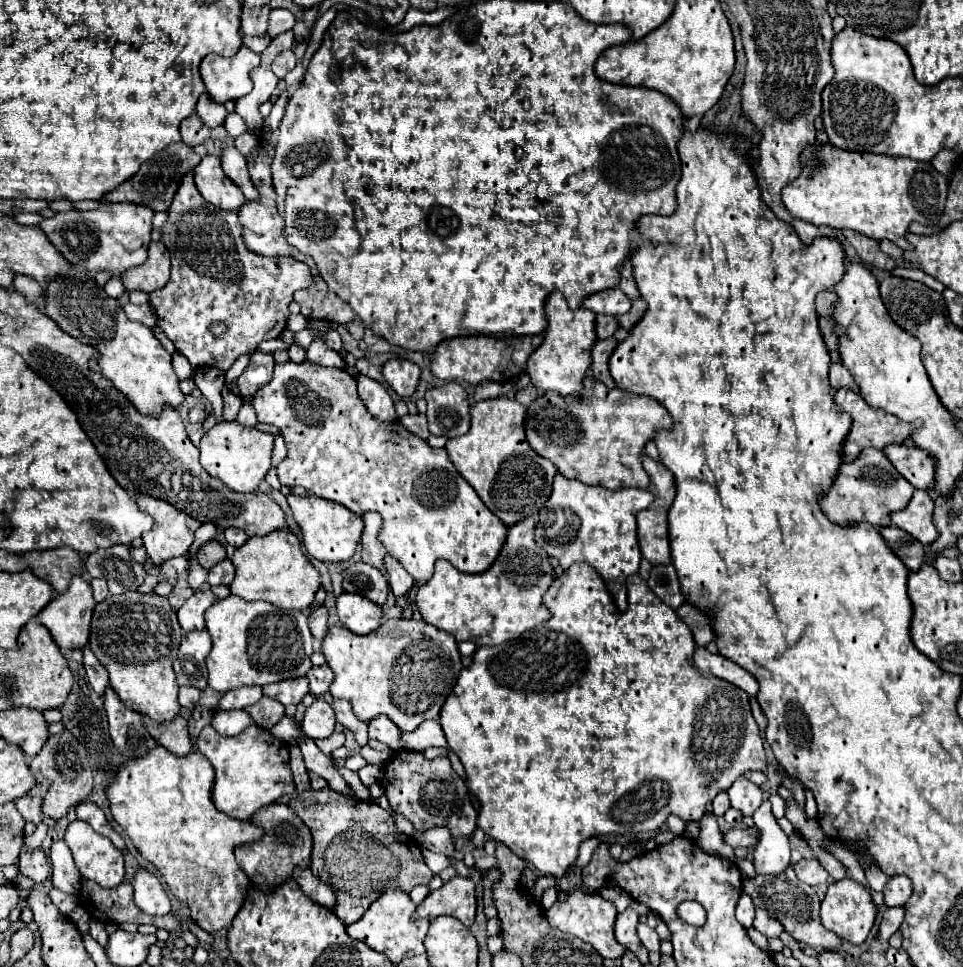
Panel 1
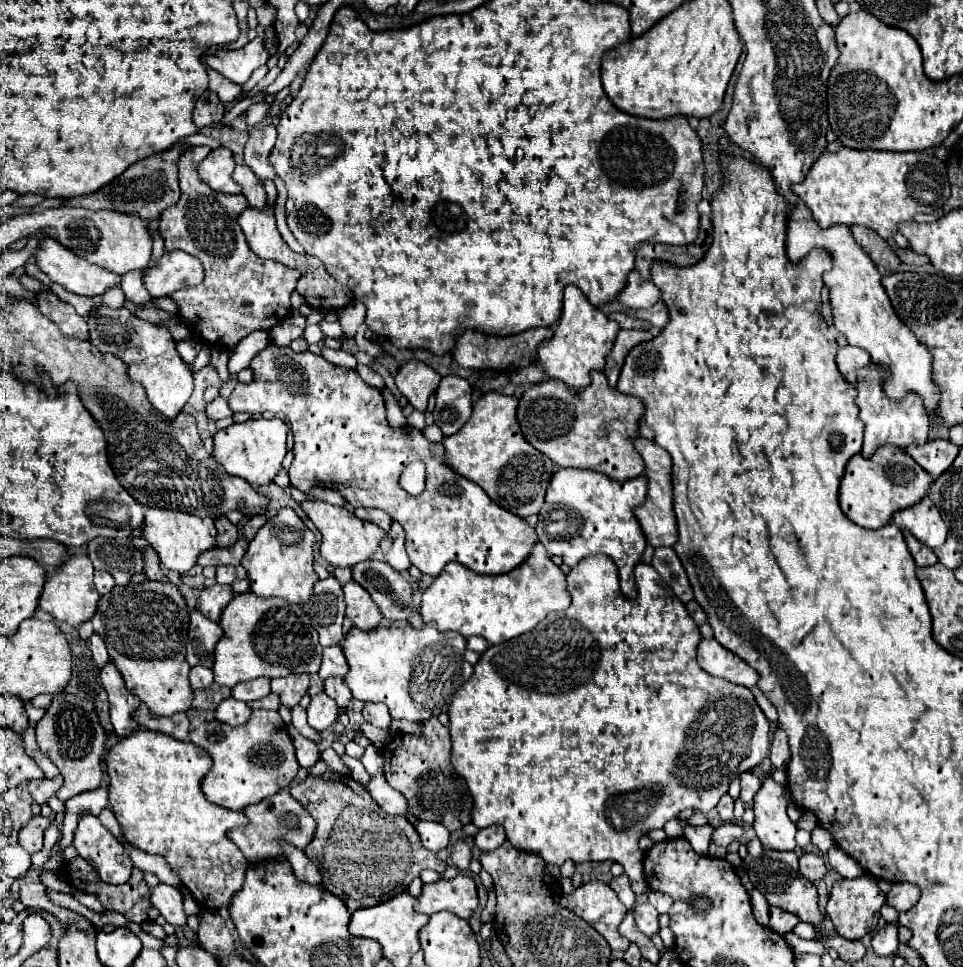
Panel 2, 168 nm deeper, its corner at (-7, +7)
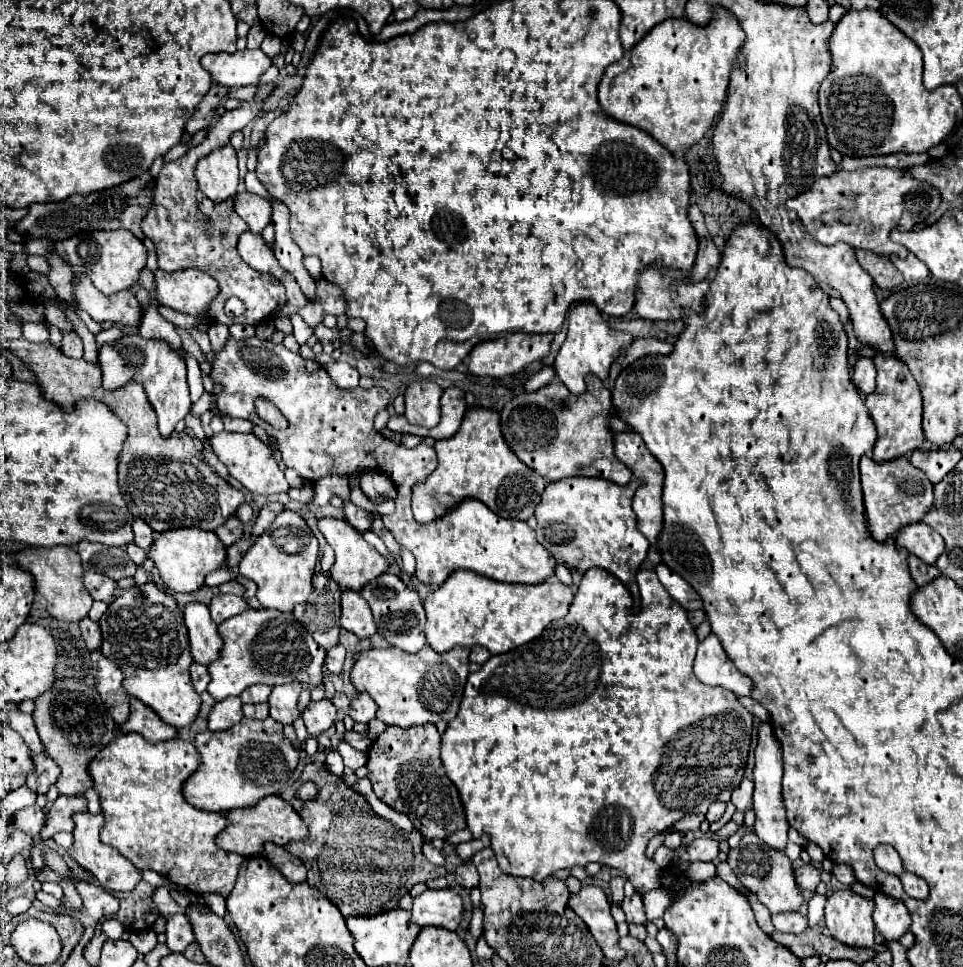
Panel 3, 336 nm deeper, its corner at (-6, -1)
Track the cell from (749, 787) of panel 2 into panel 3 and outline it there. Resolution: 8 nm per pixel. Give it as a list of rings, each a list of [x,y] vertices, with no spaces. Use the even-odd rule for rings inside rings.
[[[743,779],[739,787],[733,789],[731,803],[737,807],[737,811],[743,811],[743,813],[753,807],[753,781],[751,779]]]

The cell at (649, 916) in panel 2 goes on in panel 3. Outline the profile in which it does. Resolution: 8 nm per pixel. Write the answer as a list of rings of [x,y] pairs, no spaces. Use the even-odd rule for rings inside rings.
[[[631,895],[625,897],[621,903],[625,915],[627,915],[627,923],[635,923],[635,925],[647,925],[647,917],[645,917],[645,907],[643,907],[643,899],[639,895]]]

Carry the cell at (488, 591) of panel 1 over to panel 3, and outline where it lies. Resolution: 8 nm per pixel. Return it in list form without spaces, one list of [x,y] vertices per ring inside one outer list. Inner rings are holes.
[[[459,569],[449,579],[433,589],[425,601],[427,643],[437,651],[445,653],[453,647],[481,645],[493,655],[507,653],[513,647],[533,641],[541,631],[555,619],[569,611],[573,593],[555,575],[537,585],[503,585],[499,581],[481,577],[473,571]]]

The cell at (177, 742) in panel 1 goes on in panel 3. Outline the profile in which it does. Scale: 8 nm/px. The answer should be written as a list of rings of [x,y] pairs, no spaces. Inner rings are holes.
[[[131,699],[131,715],[127,723],[121,727],[123,733],[139,733],[147,741],[169,741],[177,737],[177,729],[169,727],[165,721],[157,717],[155,711],[151,711],[147,705],[143,705],[139,699]]]

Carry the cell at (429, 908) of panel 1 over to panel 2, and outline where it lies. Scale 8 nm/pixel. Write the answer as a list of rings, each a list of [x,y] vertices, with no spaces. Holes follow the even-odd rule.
[[[458,875],[450,881],[440,879],[436,883],[424,885],[420,897],[416,899],[416,911],[426,915],[450,911],[462,919],[470,919],[476,907],[478,907],[476,883],[468,875]]]

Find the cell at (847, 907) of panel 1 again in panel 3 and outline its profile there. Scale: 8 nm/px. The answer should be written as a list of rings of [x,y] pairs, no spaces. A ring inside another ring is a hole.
[[[851,889],[831,893],[825,903],[825,923],[827,923],[831,937],[835,937],[837,941],[849,947],[873,947],[873,937],[875,937],[875,923],[871,917],[873,909],[875,909],[873,899],[853,893]]]

